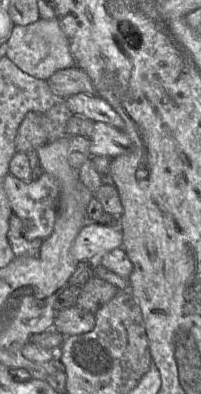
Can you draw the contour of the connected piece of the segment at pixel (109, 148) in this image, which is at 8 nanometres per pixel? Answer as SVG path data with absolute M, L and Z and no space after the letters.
M95 122L89 138L92 157L99 155L114 158L126 154L132 146L131 140L123 130L103 122Z

